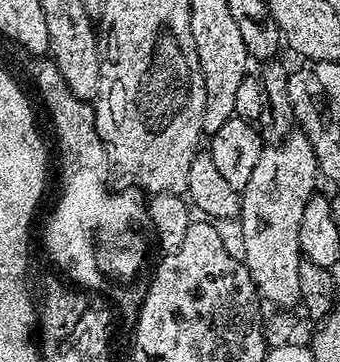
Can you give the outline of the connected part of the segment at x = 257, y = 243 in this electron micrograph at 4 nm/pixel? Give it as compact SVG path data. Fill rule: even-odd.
M292 132L284 141L276 145L265 145L258 156L258 164L254 164L254 173L250 175L250 184L240 194L240 217L242 240L246 243L246 252L242 259L244 267L256 285L257 295L265 303L273 302L276 308L292 308L300 300L298 292L298 264L302 261L298 232L302 228L302 212L306 204L313 198L318 179L318 167L314 148L310 140L302 132Z

